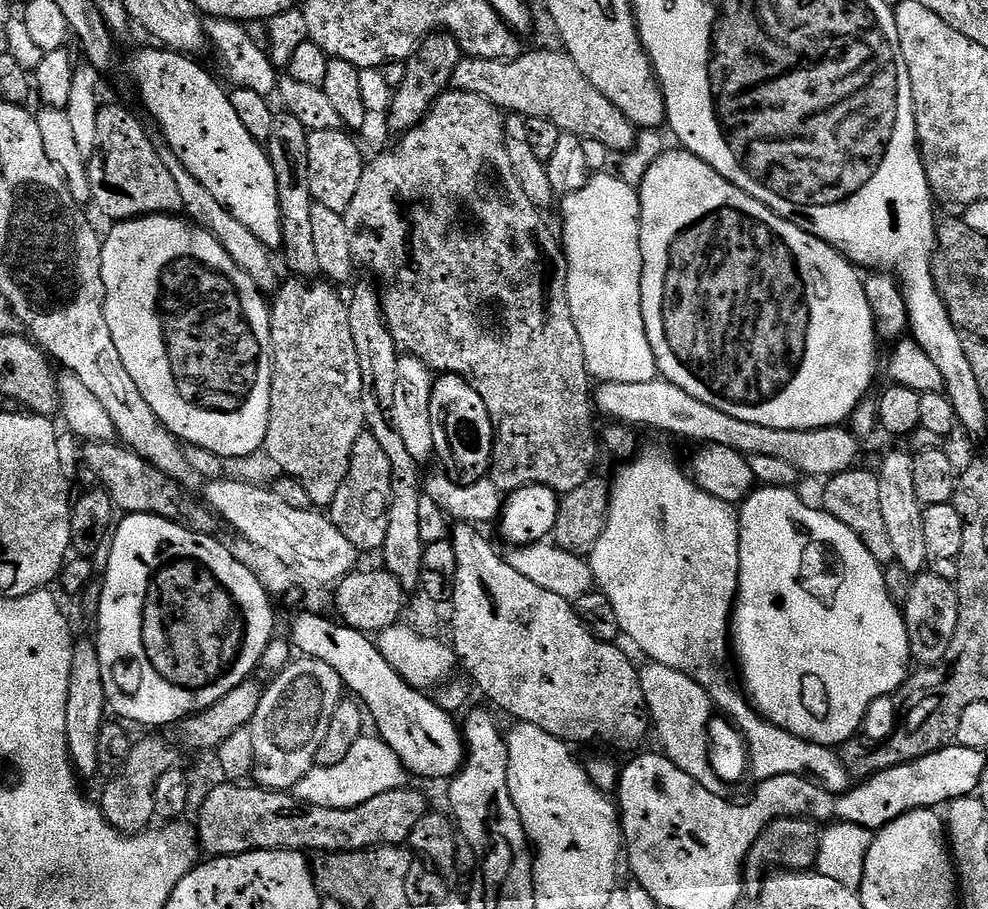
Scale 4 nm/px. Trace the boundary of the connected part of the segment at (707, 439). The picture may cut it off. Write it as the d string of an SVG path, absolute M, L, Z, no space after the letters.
M657 378L650 382L634 382L622 384L618 380L609 380L601 383L594 392L594 408L597 413L609 416L609 421L619 422L625 426L645 424L648 428L657 428L660 432L669 432L672 436L681 436L684 440L701 440L701 445L717 444L730 446L734 450L744 453L747 457L756 455L770 455L790 463L800 474L808 476L824 476L831 478L851 472L857 467L856 459L860 456L861 437L844 426L835 428L815 428L814 430L774 430L766 426L758 426L750 422L742 422L738 418L730 418L730 414L722 414L722 410L714 410L714 406L706 406L706 402L698 402L686 390L682 390L669 380Z

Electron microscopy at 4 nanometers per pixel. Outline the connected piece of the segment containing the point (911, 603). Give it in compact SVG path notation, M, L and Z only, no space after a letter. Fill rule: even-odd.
M925 571L917 575L908 592L908 597L902 600L904 621L908 626L908 637L911 640L912 659L920 666L935 666L950 650L950 642L954 642L954 630L958 630L958 606L960 599L956 593L956 585L951 580L935 576L933 572Z

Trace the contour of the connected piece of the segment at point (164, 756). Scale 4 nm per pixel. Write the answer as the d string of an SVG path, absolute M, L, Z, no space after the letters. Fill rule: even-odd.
M137 739L130 750L130 758L126 762L124 769L111 777L104 788L104 797L99 797L98 803L100 811L104 814L104 819L125 834L135 834L145 831L148 824L154 820L156 811L154 810L154 786L158 786L158 778L166 774L166 770L177 767L177 749L171 748L168 744L163 744L160 740L139 740Z

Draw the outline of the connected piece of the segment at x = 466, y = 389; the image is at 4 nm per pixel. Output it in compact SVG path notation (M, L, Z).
M444 374L433 383L432 398L430 400L430 422L434 422L434 456L438 461L445 464L447 471L452 474L459 474L464 478L471 478L473 481L485 479L492 467L492 444L496 440L496 433L492 427L492 419L486 410L486 402L468 385L468 381L460 376Z

